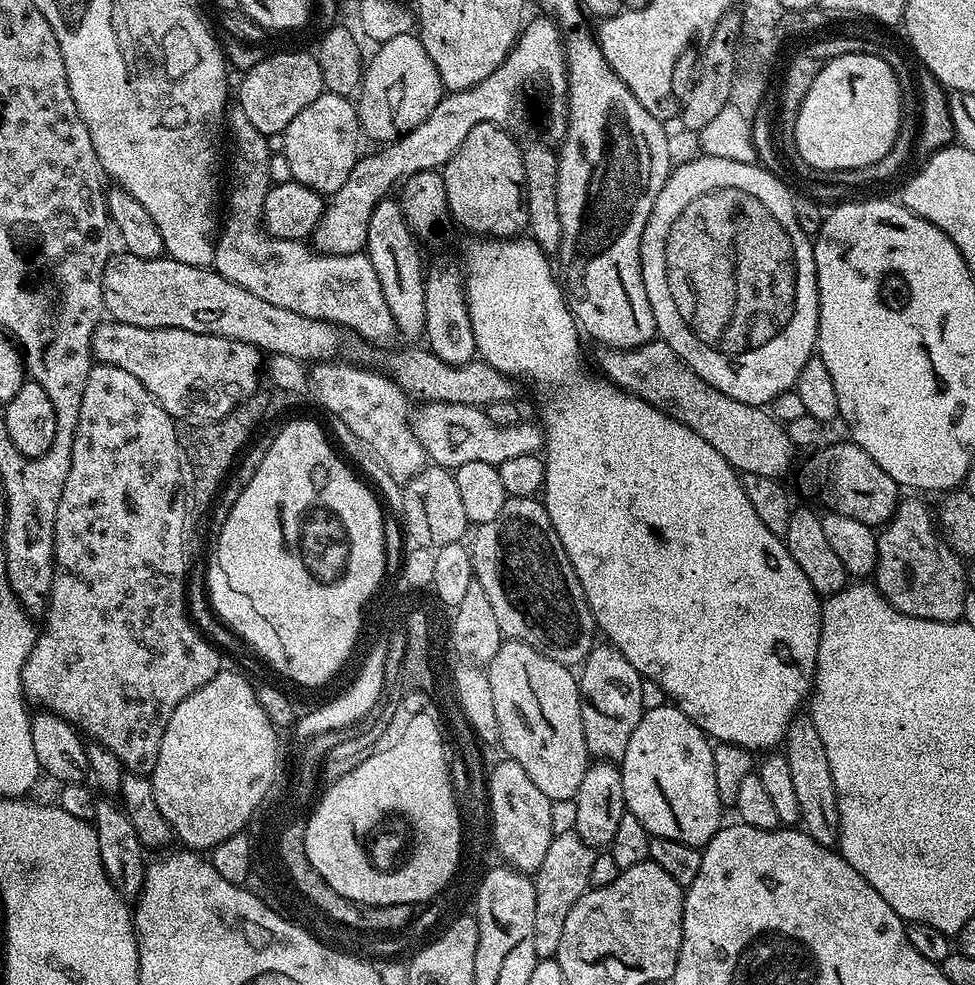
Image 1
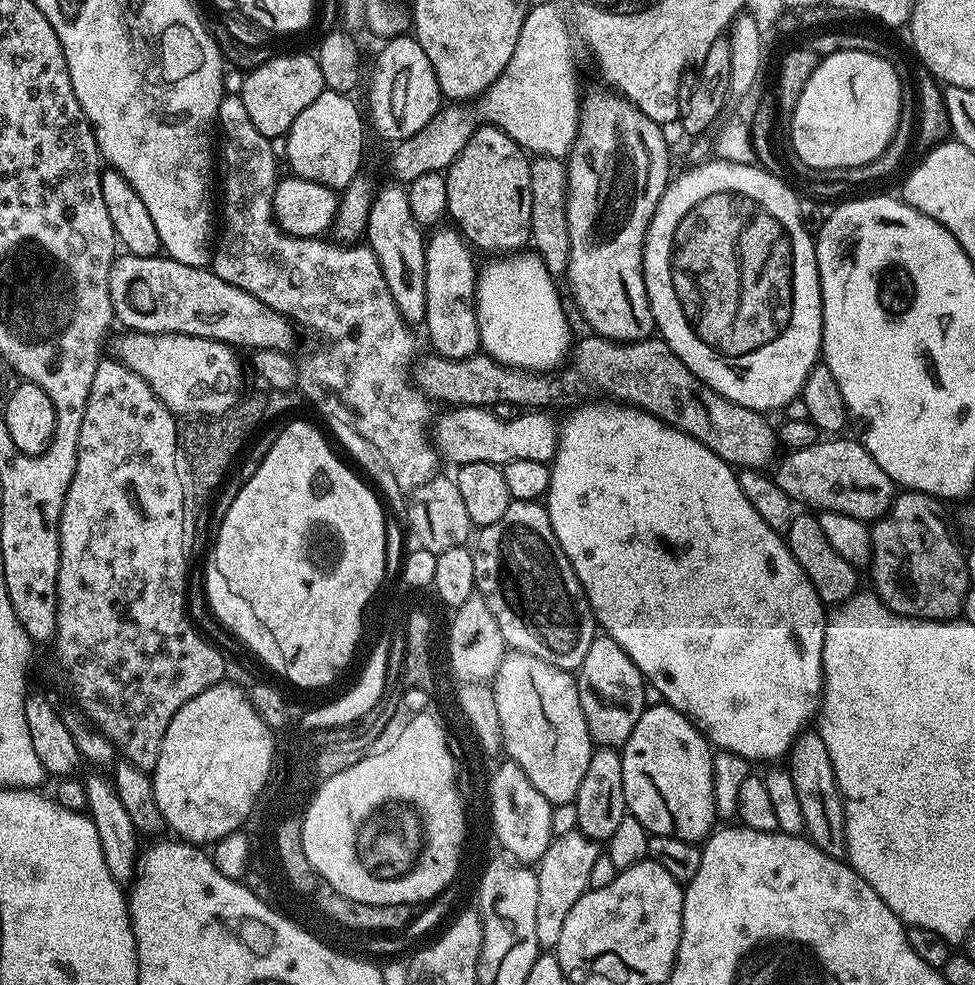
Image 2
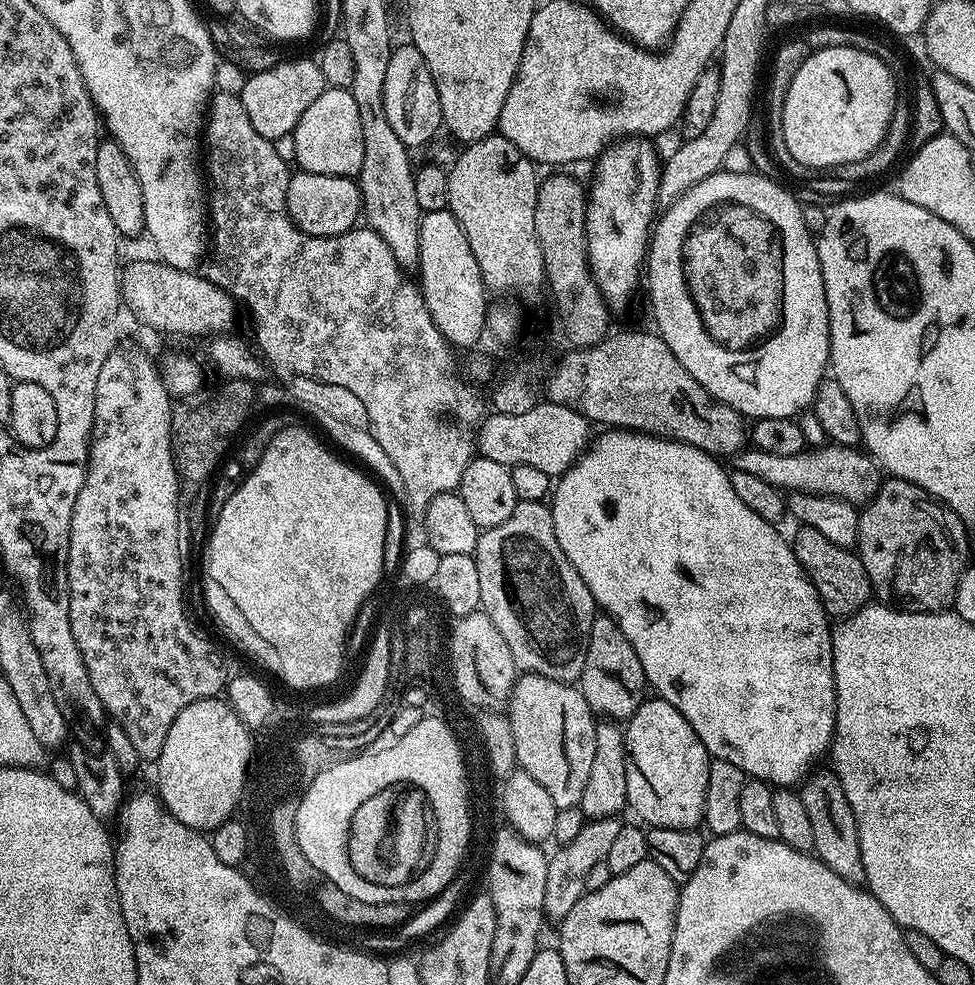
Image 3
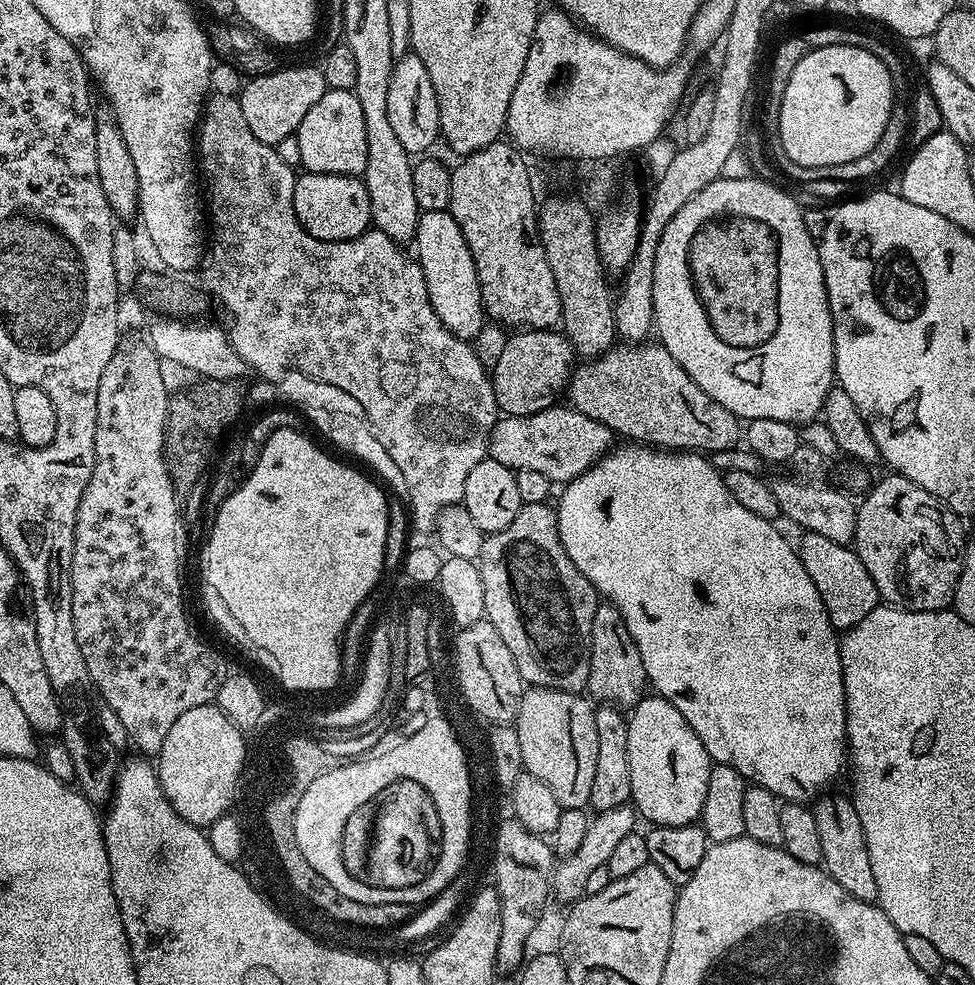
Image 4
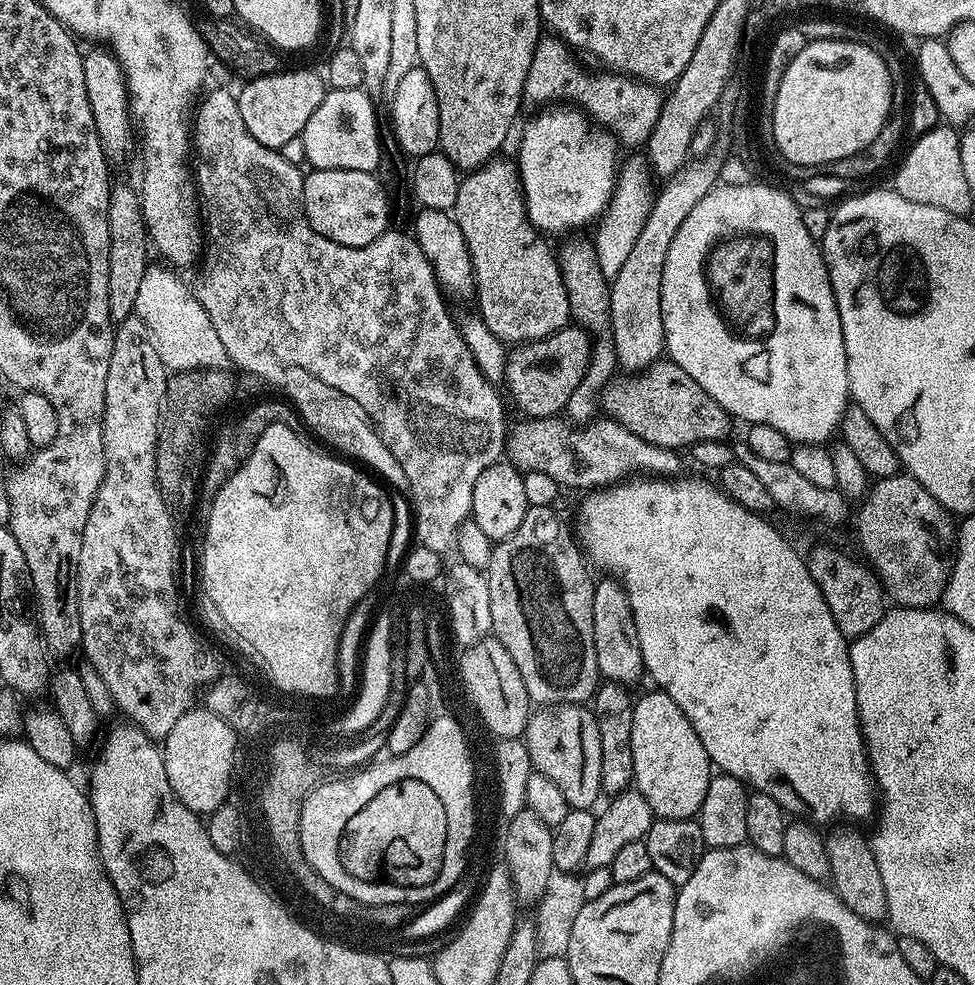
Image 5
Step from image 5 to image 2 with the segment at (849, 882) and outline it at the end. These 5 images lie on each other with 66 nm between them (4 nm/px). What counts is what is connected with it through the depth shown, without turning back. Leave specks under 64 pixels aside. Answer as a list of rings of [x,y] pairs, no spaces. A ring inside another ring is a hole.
[[[806,730],[797,737],[792,745],[791,760],[792,765],[787,765],[786,770],[794,778],[798,803],[802,805],[807,839],[816,844],[818,850],[837,858],[843,857],[848,850],[844,795],[838,790],[838,782],[834,778],[834,766],[830,762],[826,742],[822,742],[819,731]]]

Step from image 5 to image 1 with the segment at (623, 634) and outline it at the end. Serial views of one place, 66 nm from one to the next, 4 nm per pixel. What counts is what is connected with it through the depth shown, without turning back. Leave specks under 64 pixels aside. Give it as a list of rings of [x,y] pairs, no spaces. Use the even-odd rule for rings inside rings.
[[[601,642],[595,649],[589,651],[588,657],[582,662],[578,672],[578,683],[580,685],[580,709],[582,710],[582,730],[586,734],[586,746],[589,757],[600,762],[619,762],[624,758],[624,751],[630,742],[630,734],[634,734],[634,726],[645,714],[642,702],[642,677],[638,670],[617,648],[613,648],[607,642]]]

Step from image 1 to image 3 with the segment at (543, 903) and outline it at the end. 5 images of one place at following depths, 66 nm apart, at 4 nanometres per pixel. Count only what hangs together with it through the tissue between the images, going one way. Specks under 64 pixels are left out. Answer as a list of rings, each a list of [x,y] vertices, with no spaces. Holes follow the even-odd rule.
[[[613,818],[611,820],[588,820],[582,830],[578,830],[577,836],[574,838],[574,842],[569,844],[561,844],[555,850],[556,853],[551,853],[548,856],[548,869],[546,870],[546,898],[544,899],[544,915],[549,921],[559,922],[566,918],[566,914],[570,914],[570,910],[574,910],[574,906],[581,900],[586,891],[586,877],[590,875],[590,870],[598,862],[602,862],[606,858],[606,854],[610,854],[610,845],[614,843],[614,838],[618,834],[618,830],[622,827],[621,821],[619,819]]]

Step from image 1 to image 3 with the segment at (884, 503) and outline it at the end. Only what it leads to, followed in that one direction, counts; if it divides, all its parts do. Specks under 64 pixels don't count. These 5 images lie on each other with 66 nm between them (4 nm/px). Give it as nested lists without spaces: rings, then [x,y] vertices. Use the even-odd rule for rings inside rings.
[[[828,442],[823,446],[812,446],[805,451],[789,456],[766,454],[765,451],[757,448],[746,448],[742,452],[736,453],[734,463],[736,463],[734,465],[735,471],[754,474],[757,478],[762,478],[762,482],[770,482],[770,486],[779,488],[785,493],[805,492],[814,496],[833,496],[857,506],[863,506],[874,499],[882,483],[882,472],[876,461],[868,455],[867,451],[847,444]]]

